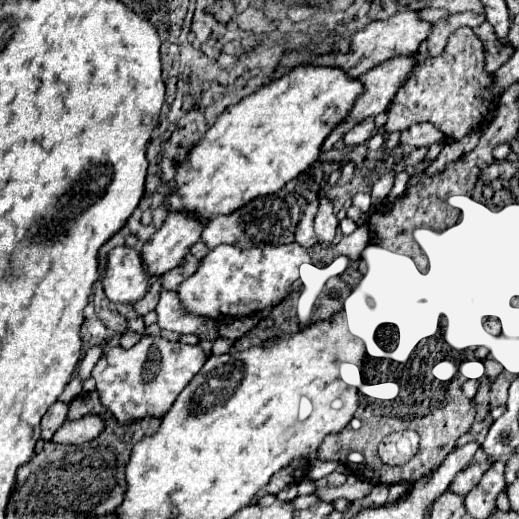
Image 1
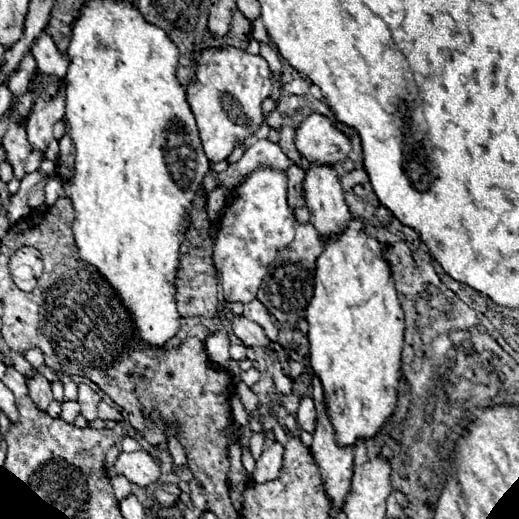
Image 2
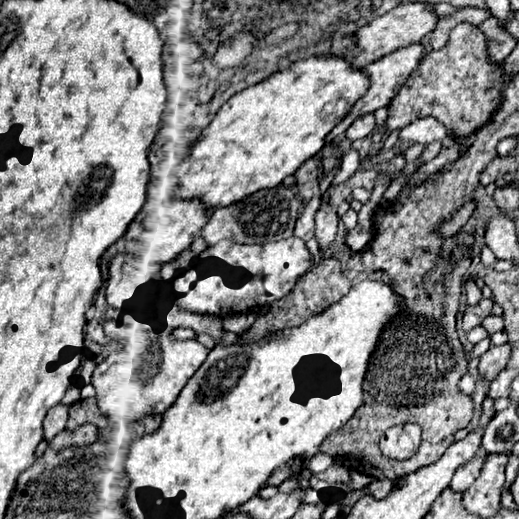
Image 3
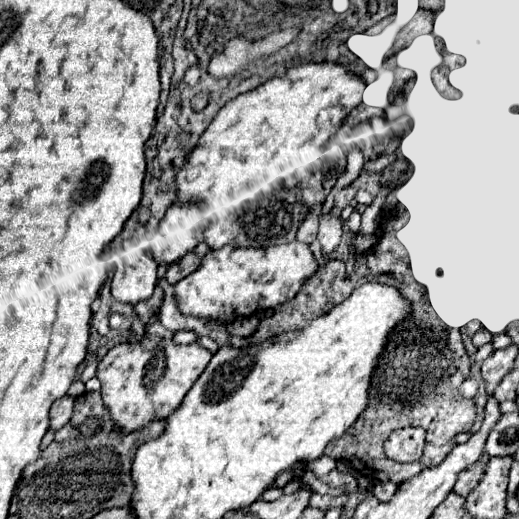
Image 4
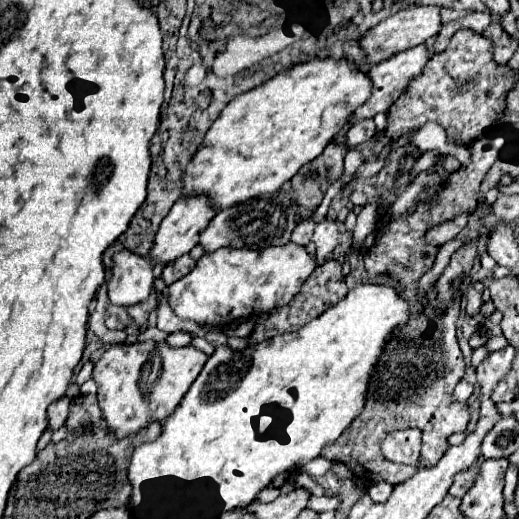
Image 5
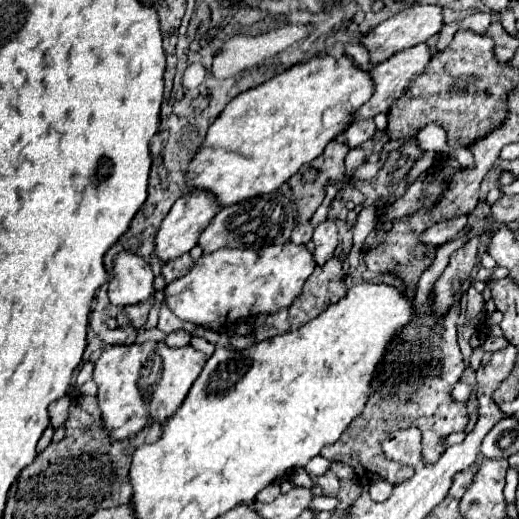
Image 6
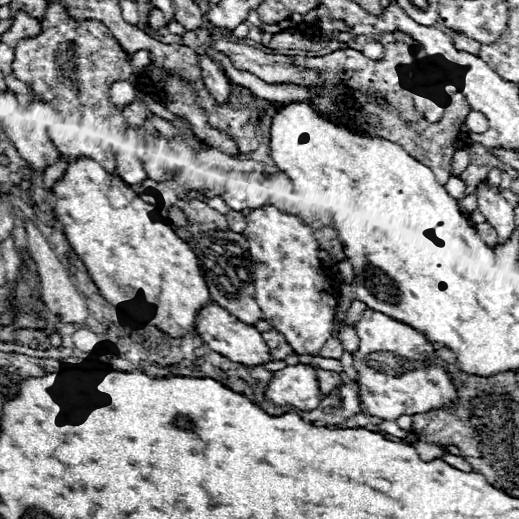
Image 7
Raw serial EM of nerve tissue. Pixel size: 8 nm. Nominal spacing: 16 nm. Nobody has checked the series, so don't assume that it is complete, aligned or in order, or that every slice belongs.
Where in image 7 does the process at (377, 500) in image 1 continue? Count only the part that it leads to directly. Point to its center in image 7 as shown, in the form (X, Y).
(478, 122)

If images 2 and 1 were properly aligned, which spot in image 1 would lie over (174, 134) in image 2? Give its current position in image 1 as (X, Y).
(205, 401)

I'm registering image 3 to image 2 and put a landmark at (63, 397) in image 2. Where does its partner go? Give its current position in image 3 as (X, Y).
(485, 338)

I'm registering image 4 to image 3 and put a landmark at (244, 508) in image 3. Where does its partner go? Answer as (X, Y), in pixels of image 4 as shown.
(247, 511)

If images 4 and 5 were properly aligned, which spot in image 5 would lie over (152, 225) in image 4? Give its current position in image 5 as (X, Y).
(156, 222)

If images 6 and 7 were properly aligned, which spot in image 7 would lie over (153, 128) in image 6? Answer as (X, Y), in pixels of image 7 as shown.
(140, 376)

